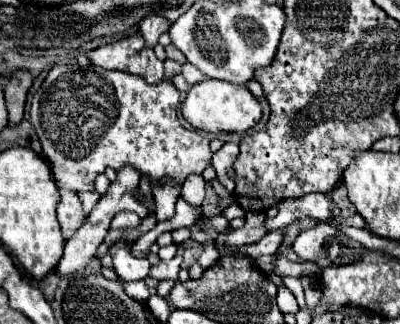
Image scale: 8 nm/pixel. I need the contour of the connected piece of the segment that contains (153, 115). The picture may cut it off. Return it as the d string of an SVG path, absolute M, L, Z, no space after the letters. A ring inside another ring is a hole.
M54 65L32 99L30 117L42 141L44 155L52 161L56 185L72 191L94 191L94 177L104 173L106 167L120 169L124 165L132 165L150 179L156 201L156 221L171 219L180 196L179 189L188 175L201 175L206 167L212 165L210 139L202 133L192 133L192 129L184 129L178 121L176 105L180 105L180 97L182 93L172 85L172 81L166 79L162 79L162 83L150 85L138 75L108 71L96 65ZM163 178L172 179L174 185L158 185Z

